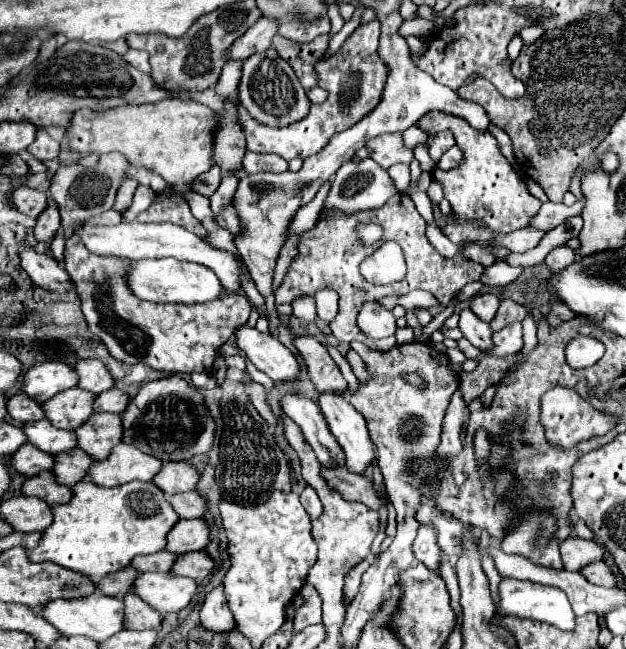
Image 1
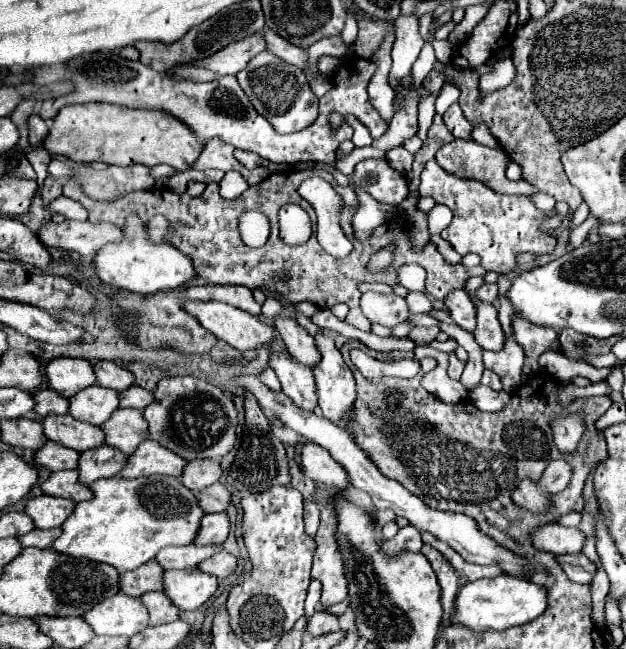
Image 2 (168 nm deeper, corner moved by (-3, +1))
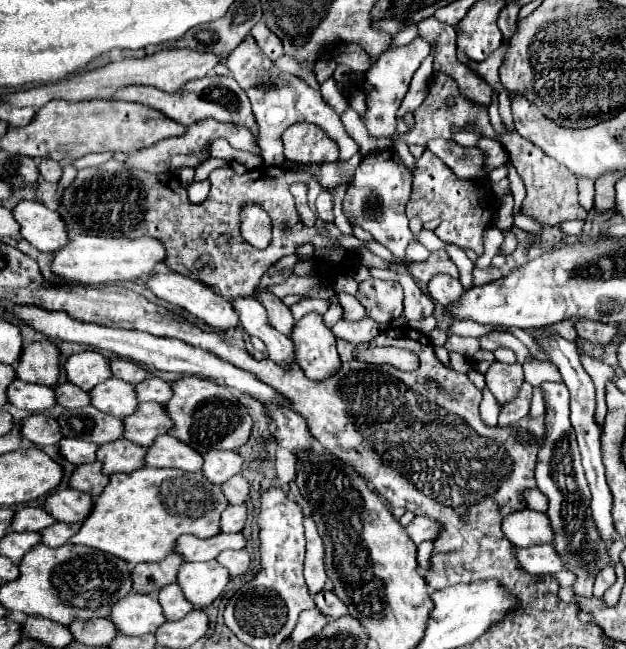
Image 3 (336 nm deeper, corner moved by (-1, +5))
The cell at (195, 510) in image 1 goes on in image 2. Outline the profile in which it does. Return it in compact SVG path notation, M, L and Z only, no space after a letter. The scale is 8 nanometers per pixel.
M214 483L202 491L196 493L196 499L200 507L204 507L204 513L218 513L226 511L230 507L230 493L222 483Z

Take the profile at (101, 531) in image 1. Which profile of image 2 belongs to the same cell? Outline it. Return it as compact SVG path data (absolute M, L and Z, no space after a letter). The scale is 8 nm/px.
M106 477L90 483L94 499L82 501L62 525L62 535L52 549L72 557L108 563L118 571L132 571L154 559L162 547L190 545L204 511L196 505L196 497L176 477L138 477L120 479Z

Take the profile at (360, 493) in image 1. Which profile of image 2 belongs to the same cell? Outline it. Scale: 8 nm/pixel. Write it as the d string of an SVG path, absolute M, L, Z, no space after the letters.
M314 443L296 447L296 461L306 473L306 477L318 483L324 483L336 491L346 491L350 487L344 467L340 467L340 463L336 463L332 455L328 455L328 451L316 447Z

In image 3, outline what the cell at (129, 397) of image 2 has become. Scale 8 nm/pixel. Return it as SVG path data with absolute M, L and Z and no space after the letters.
M148 377L142 383L136 385L136 397L138 401L158 401L168 403L172 395L172 385L168 381L162 381L158 377Z

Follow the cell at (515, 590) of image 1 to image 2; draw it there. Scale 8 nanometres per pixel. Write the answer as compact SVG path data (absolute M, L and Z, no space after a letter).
M498 575L490 579L478 579L474 583L466 583L460 587L456 597L456 615L452 623L462 623L474 631L486 631L486 629L508 629L514 625L524 625L534 621L544 613L548 607L548 591L532 581L510 577L510 575Z

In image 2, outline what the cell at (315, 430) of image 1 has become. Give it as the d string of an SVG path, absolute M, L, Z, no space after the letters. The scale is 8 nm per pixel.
M270 351L270 367L276 371L282 383L282 393L288 395L292 403L296 403L296 407L302 407L306 411L312 411L318 407L316 381L310 367L278 351Z

